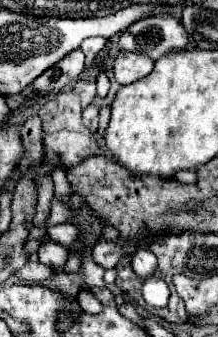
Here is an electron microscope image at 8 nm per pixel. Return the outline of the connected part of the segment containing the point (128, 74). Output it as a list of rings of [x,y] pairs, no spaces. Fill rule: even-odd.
[[[119,52],[117,58],[113,60],[113,72],[115,72],[115,80],[119,84],[131,84],[137,82],[141,78],[145,78],[147,74],[151,74],[153,70],[153,60],[145,54],[137,54],[137,52]]]

